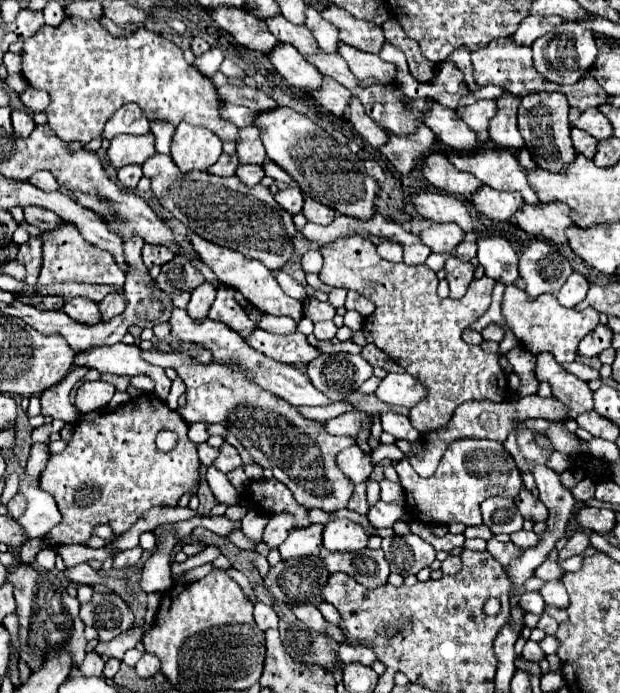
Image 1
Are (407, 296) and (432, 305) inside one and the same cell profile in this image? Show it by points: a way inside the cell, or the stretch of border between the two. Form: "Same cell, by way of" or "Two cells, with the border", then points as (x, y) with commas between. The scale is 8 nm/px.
Same cell, by way of (421, 298)

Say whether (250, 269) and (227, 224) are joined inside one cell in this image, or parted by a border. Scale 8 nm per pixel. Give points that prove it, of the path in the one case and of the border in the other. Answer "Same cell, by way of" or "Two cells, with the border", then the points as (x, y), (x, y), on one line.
Two cells, with the border (188, 230), (196, 232), (201, 238), (217, 246), (224, 246), (229, 248), (229, 250), (240, 252), (249, 260), (258, 260), (274, 273)

